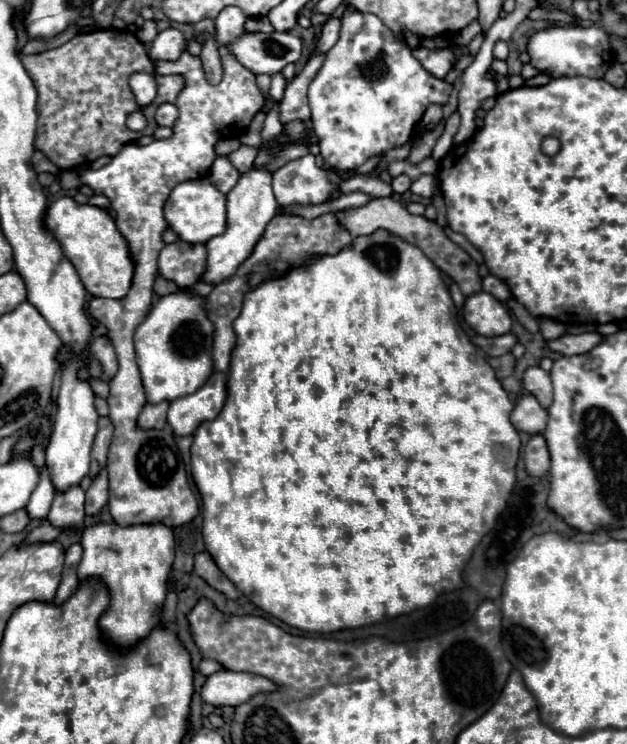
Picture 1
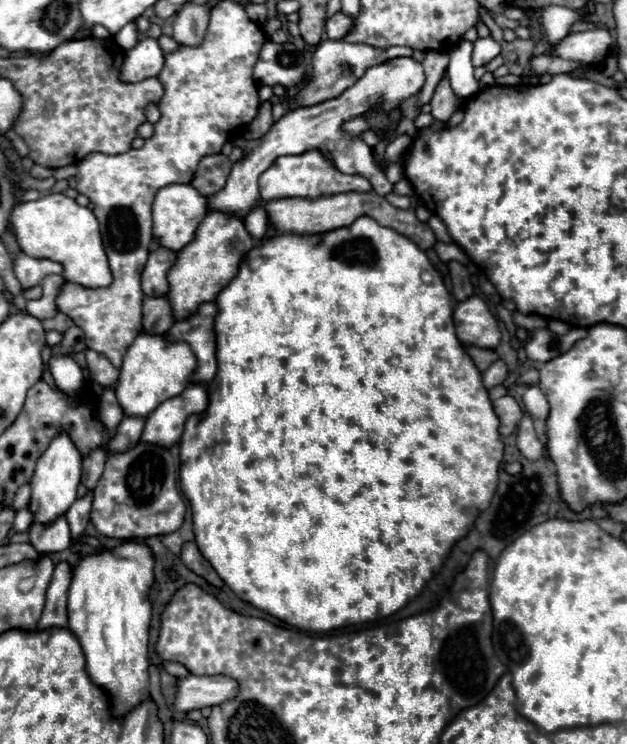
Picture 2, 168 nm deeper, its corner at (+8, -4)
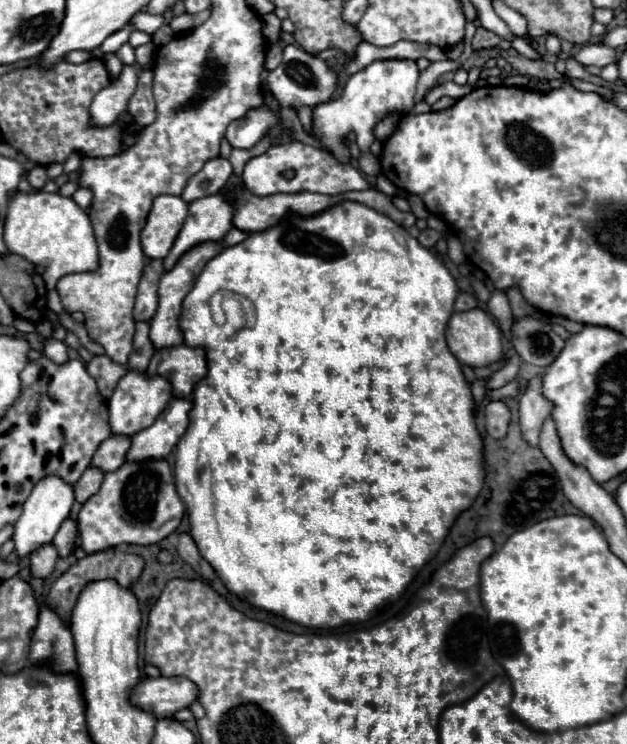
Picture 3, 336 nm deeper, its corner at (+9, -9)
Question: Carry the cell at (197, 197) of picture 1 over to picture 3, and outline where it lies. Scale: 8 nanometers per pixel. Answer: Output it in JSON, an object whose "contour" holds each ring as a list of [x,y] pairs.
{"contour":[[[157,196],[147,214],[147,224],[141,230],[141,246],[145,256],[163,260],[169,254],[185,218],[187,202],[179,196]]]}

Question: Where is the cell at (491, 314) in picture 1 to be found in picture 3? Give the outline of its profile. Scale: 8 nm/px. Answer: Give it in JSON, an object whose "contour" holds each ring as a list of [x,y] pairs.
{"contour":[[[479,308],[455,312],[447,324],[447,346],[453,356],[471,368],[483,368],[501,360],[501,332]]]}

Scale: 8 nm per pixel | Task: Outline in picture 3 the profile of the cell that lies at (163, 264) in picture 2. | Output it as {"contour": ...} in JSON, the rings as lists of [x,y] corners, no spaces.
{"contour":[[[151,260],[145,270],[143,278],[139,282],[137,298],[135,298],[135,308],[133,308],[133,318],[135,322],[149,322],[157,310],[157,286],[159,278],[163,274],[163,262],[161,260]]]}

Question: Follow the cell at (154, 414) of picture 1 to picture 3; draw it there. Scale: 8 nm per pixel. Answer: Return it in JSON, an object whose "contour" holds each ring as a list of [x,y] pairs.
{"contour":[[[111,436],[107,438],[95,452],[91,466],[99,466],[103,472],[117,470],[125,462],[125,454],[129,450],[129,438],[127,436]]]}

